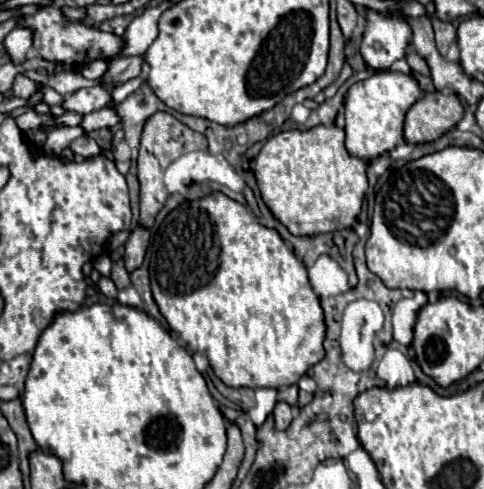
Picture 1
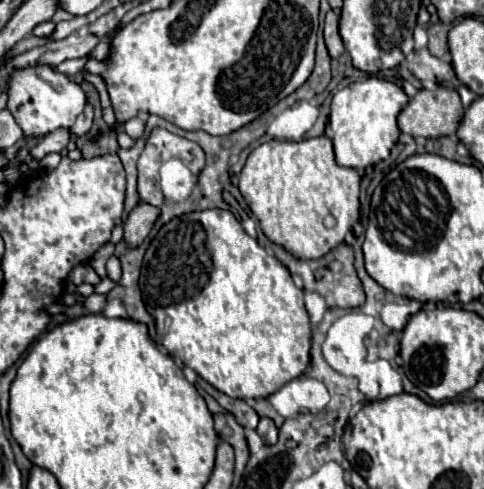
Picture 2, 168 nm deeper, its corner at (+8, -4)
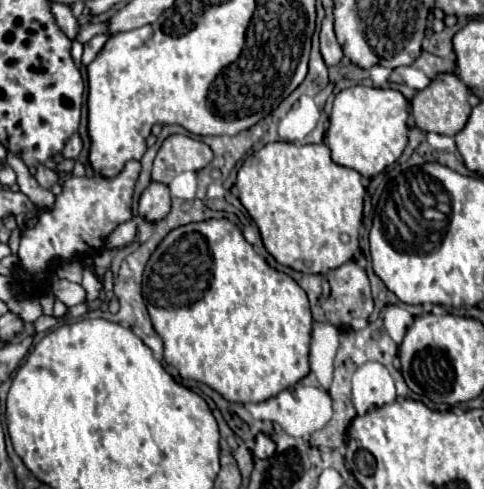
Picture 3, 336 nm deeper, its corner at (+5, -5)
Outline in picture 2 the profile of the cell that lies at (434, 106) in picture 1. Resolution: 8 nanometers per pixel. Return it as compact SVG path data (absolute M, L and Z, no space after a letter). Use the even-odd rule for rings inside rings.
M440 85L436 91L420 89L398 115L398 127L410 137L442 137L456 133L464 113L460 95Z

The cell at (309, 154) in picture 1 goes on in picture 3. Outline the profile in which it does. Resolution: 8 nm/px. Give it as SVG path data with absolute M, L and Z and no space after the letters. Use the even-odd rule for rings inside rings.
M271 142L261 150L245 158L243 166L237 172L237 190L239 200L257 224L265 250L283 266L289 266L297 272L319 274L339 268L351 260L359 248L359 228L363 220L363 196L365 186L361 174L339 166L331 160L331 150L325 144L305 144L295 146L291 142ZM341 234L349 234L351 242L343 244Z

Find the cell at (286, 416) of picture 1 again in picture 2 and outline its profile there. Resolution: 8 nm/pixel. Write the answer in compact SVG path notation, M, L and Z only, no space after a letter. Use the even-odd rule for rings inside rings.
M260 417L256 431L264 439L264 443L268 443L268 445L274 445L278 439L278 427L274 425L274 421L270 417Z

